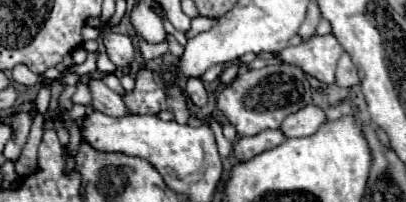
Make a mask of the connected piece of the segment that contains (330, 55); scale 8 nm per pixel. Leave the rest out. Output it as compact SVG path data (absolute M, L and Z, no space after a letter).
M313 35L297 47L285 47L277 53L277 59L301 67L307 75L321 83L335 83L335 67L341 51L343 47L333 35Z

